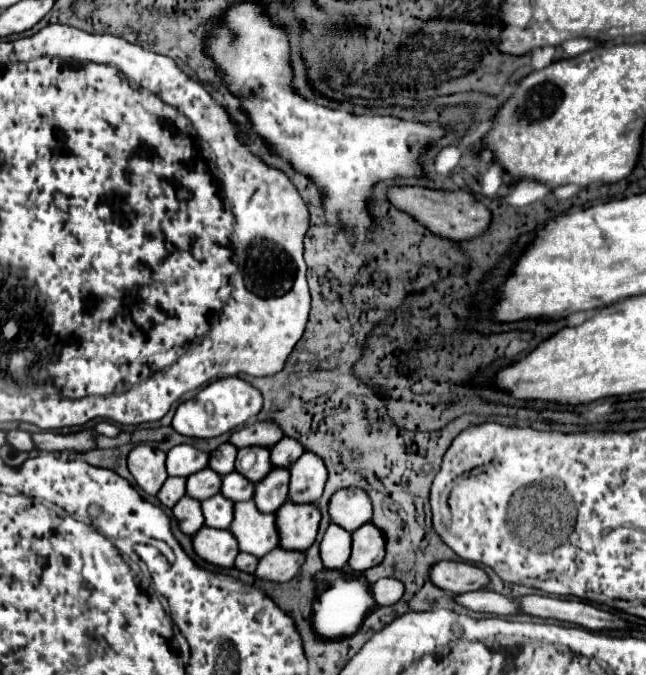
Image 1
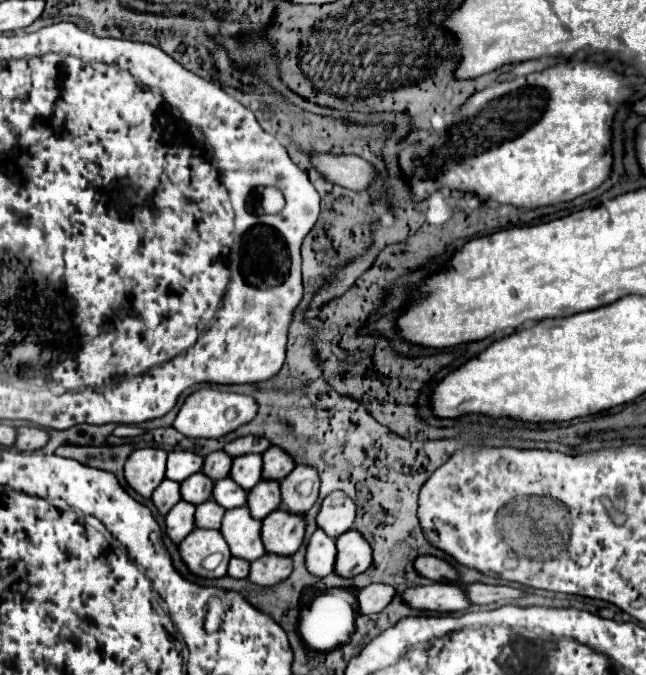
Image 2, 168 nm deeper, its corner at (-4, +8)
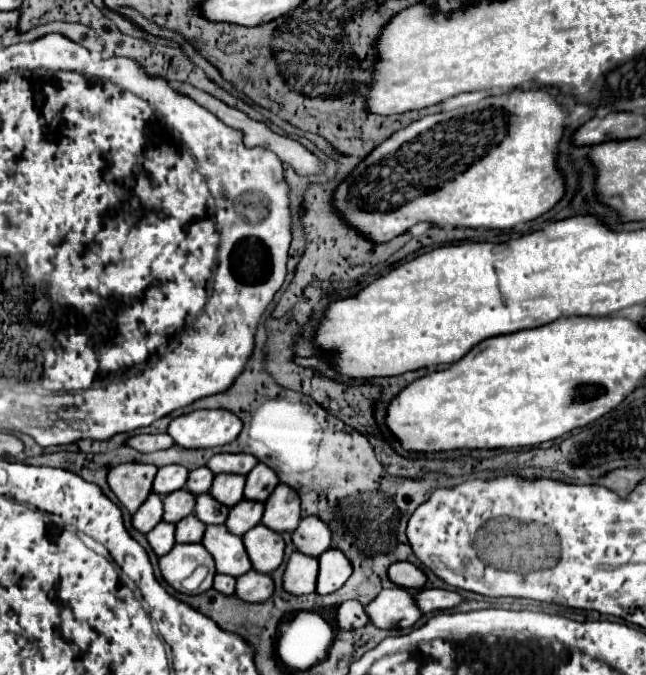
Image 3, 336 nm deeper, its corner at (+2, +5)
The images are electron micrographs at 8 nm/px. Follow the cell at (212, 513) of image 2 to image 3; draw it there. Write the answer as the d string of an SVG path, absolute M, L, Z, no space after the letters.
M183 519L175 525L175 541L177 543L201 543L201 535L205 533L205 525L199 523L199 519Z

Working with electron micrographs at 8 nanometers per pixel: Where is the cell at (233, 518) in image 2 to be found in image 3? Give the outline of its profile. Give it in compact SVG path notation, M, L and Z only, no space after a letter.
M225 525L207 527L201 545L215 559L215 569L219 575L231 575L237 579L251 571L251 563L245 555L241 537L229 535L229 531L225 531Z

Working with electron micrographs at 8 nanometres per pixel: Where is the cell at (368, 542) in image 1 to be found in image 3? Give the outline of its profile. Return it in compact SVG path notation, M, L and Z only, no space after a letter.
M329 549L319 557L319 575L317 589L319 595L329 595L337 591L351 575L351 563L337 549Z

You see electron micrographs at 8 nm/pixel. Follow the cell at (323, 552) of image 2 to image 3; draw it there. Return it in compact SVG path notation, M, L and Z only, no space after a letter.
M295 551L283 573L283 589L291 595L307 595L315 591L317 559Z

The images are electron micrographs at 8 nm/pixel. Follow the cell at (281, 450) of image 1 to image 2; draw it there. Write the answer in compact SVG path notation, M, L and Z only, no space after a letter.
M271 446L263 452L263 478L267 480L281 480L295 468L291 454L287 454L279 446Z

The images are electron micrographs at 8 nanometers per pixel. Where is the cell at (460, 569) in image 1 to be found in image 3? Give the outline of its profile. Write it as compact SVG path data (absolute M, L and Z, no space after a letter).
M407 561L393 563L387 571L387 577L391 583L395 583L397 587L403 587L403 589L421 589L425 585L423 571Z

